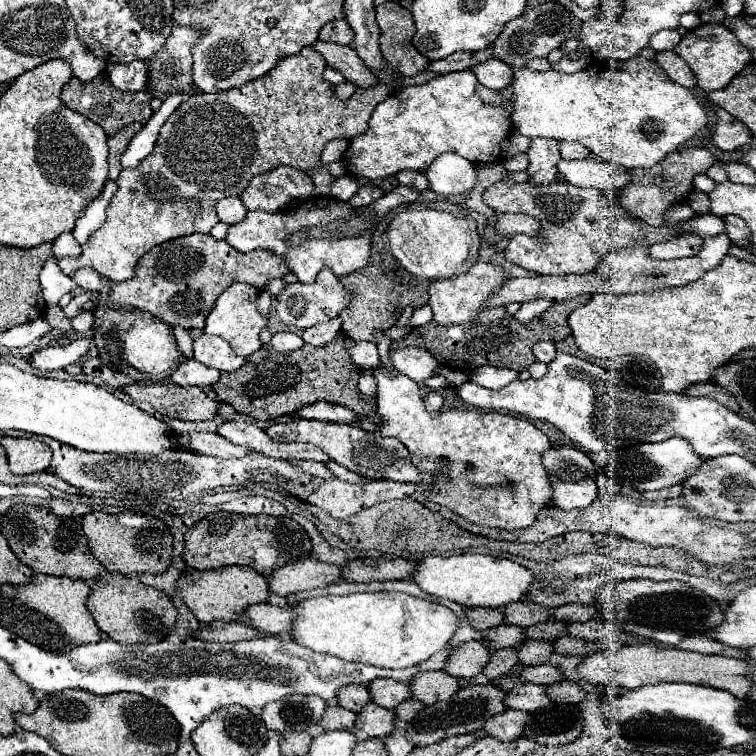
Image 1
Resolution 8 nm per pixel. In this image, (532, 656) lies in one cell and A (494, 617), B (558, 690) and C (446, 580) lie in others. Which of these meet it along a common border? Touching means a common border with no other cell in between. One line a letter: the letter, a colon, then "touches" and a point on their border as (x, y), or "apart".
A: apart
B: apart
C: apart

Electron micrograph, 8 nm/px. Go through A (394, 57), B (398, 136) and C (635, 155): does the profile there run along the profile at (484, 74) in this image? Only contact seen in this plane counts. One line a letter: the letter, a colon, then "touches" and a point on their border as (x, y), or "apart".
A: apart
B: touches (474, 75)
C: touches (512, 79)

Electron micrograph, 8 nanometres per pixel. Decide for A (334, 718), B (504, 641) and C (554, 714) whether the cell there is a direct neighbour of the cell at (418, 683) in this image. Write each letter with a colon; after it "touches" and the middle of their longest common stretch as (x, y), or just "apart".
A: apart
B: apart
C: apart

